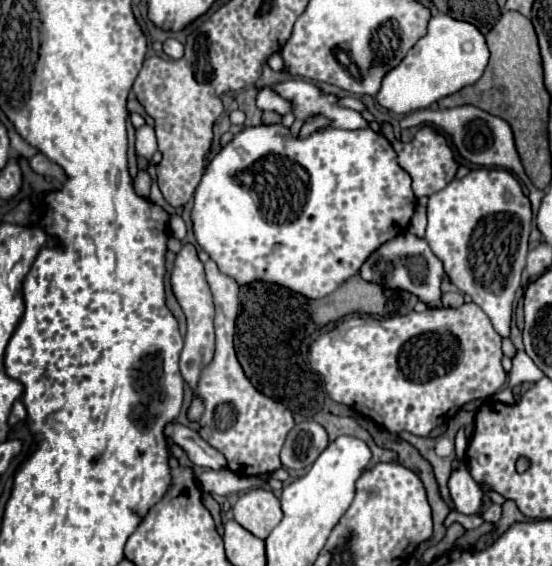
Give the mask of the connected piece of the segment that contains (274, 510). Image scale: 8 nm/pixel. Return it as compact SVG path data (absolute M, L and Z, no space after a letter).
M254 487L242 493L232 507L232 513L244 529L260 539L266 539L270 531L282 521L280 501L270 489L264 487Z

